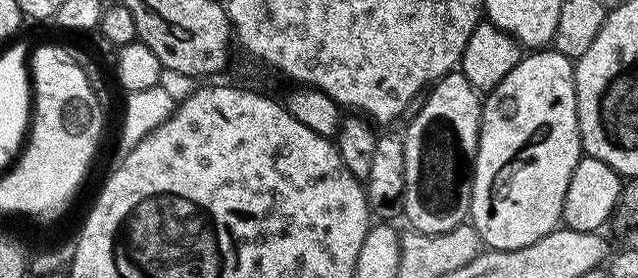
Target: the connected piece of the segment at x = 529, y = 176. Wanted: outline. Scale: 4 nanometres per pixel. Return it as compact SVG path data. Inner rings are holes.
M540 48L535 52L528 52L520 59L520 63L483 99L482 113L480 115L480 143L476 153L476 164L472 167L472 209L470 211L471 225L476 227L480 234L480 241L488 250L517 250L526 248L551 230L561 225L564 216L564 201L566 188L570 188L570 176L574 176L574 168L582 157L580 144L580 129L576 115L576 71L573 59L562 56L554 48Z

